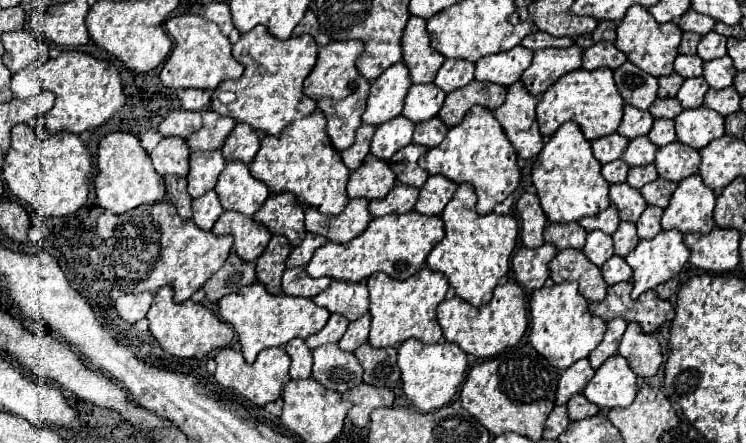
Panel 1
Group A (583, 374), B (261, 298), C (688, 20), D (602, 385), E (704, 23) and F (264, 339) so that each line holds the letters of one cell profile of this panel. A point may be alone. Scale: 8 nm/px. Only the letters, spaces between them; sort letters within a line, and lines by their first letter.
A
B F
C E
D

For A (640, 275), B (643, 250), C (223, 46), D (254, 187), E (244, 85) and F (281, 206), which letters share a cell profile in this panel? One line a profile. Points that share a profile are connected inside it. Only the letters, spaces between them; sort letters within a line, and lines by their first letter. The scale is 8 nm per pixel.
A B
C
D
E
F

